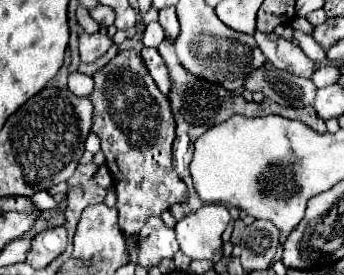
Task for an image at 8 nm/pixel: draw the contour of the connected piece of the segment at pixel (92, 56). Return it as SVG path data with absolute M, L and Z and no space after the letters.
M100 33L94 35L80 35L80 59L82 63L94 63L98 61L112 45L112 39Z

